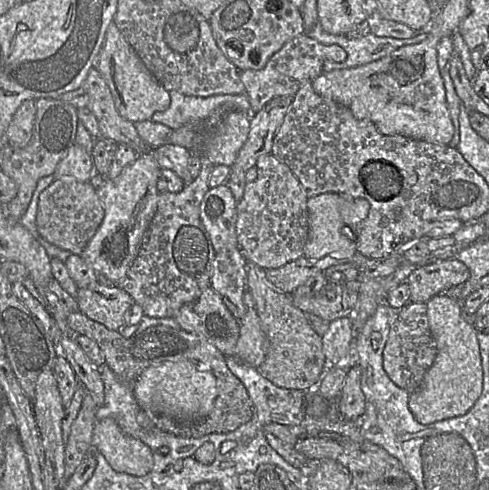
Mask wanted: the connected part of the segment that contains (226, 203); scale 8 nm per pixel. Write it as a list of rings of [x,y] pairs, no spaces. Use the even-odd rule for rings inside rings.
[[[226,183],[210,187],[201,201],[200,217],[216,252],[210,287],[224,298],[226,305],[237,318],[242,318],[247,312],[247,306],[243,300],[247,289],[247,260],[237,240],[237,202]]]

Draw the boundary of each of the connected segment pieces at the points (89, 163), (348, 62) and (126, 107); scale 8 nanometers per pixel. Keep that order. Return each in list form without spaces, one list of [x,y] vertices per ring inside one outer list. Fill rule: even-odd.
[[[75,143],[58,163],[53,175],[70,176],[80,182],[88,182],[95,173],[91,154]]]
[[[319,22],[306,34],[324,45],[338,45],[346,52],[344,61],[332,61],[326,59],[322,67],[323,73],[338,69],[348,69],[362,66],[377,61],[400,47],[423,42],[427,32],[417,33],[411,38],[397,39],[392,37],[380,37],[368,33],[358,38],[348,38],[344,35],[333,35],[323,30]]]
[[[113,21],[108,27],[95,67],[109,86],[115,107],[123,118],[137,123],[151,119],[154,113],[170,107],[170,90],[164,87],[148,70]]]

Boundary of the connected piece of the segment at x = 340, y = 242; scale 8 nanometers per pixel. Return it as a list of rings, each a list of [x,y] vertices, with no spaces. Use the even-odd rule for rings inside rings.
[[[334,192],[311,196],[307,201],[309,215],[309,234],[304,248],[308,258],[322,258],[334,252],[358,252],[356,236],[361,230],[361,223],[366,219],[370,203],[364,198],[353,198]],[[343,226],[352,229],[354,238],[342,233]]]

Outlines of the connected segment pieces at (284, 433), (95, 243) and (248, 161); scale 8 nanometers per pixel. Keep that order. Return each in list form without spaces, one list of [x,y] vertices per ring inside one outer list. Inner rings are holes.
[[[270,423],[264,427],[264,435],[269,445],[289,464],[301,468],[309,461],[295,449],[298,438],[292,433],[291,426]]]
[[[152,152],[138,155],[137,159],[125,167],[122,172],[113,179],[106,178],[96,192],[104,207],[105,215],[96,233],[81,252],[81,258],[97,273],[101,273],[114,282],[122,280],[131,263],[136,258],[145,233],[153,219],[159,199],[157,181],[161,171]]]
[[[291,96],[275,97],[260,111],[251,115],[249,134],[231,166],[233,170],[245,173],[256,165],[260,156],[272,152],[274,137],[283,123],[292,98]]]

